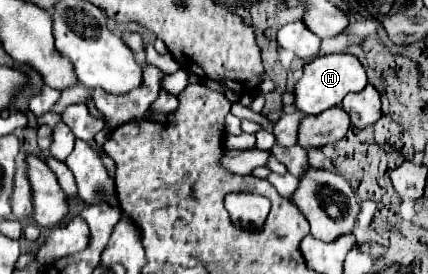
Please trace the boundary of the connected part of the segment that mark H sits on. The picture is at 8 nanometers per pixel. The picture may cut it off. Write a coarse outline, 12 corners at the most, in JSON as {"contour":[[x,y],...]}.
{"contour":[[352,54],[316,56],[292,88],[294,106],[320,114],[366,88]]}

